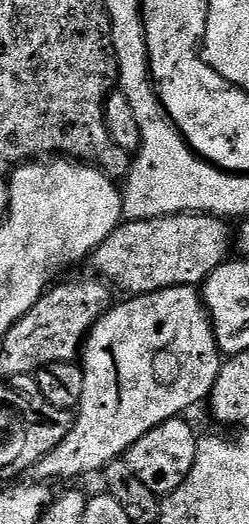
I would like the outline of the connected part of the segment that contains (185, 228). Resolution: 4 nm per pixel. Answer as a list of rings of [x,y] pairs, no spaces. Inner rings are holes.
[[[185,213],[182,215],[163,215],[157,219],[134,219],[121,222],[106,241],[96,248],[90,256],[90,264],[101,280],[107,281],[117,292],[128,291],[129,296],[149,295],[171,287],[196,287],[203,284],[214,269],[229,258],[229,224],[212,213]]]

